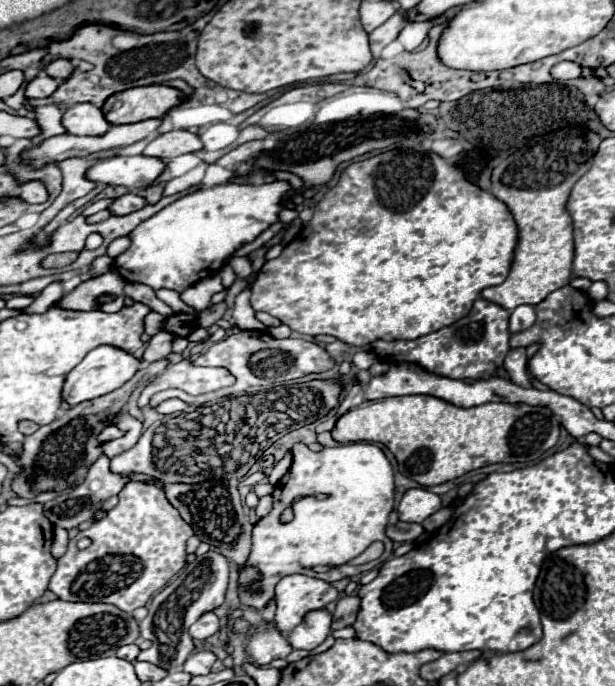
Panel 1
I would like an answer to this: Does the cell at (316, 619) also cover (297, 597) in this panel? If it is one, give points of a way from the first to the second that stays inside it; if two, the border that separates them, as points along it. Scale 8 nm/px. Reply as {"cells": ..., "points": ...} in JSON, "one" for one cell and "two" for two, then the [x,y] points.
{"cells":"two","points":[[288,635],[295,626],[303,622],[304,615],[307,615],[308,611],[326,607]]}

